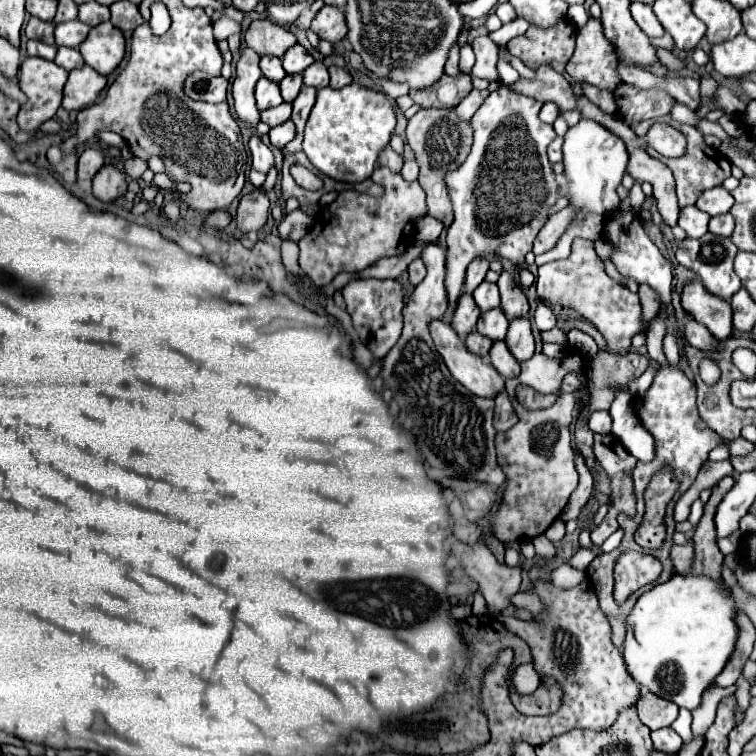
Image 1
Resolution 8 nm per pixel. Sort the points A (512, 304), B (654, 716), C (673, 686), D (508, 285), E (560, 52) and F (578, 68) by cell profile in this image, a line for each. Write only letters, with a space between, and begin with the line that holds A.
A D
B
C
E
F

